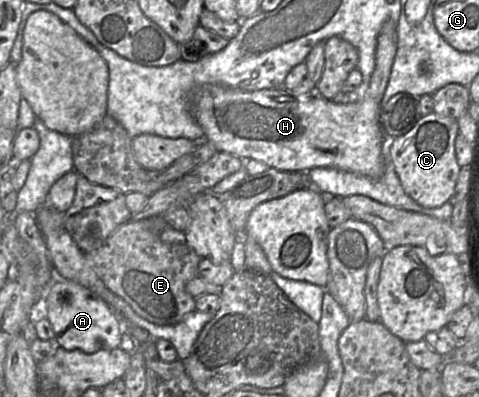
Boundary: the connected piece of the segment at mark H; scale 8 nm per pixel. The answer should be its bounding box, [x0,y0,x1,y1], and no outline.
[190,21,397,178]

